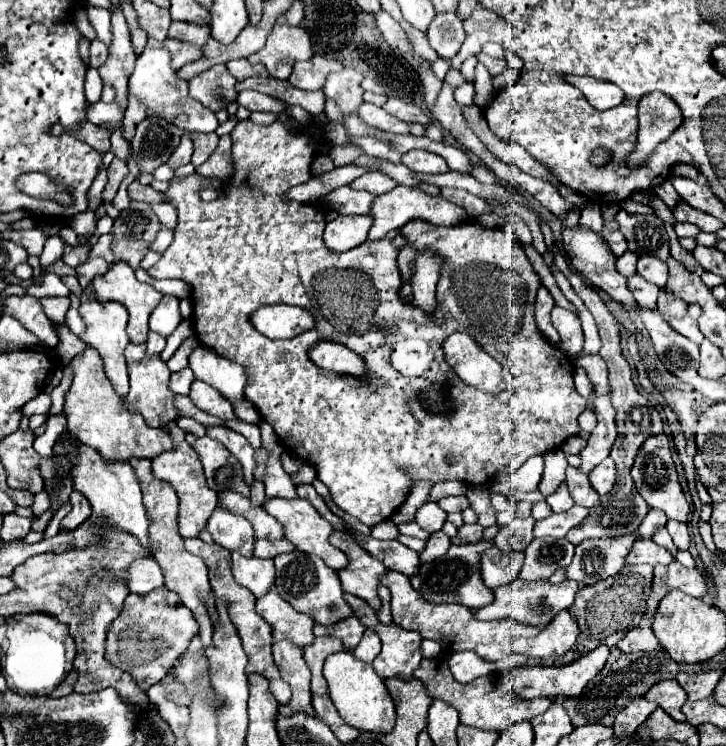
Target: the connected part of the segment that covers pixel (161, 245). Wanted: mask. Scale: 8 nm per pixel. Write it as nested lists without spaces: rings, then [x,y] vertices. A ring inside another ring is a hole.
[[[162,227],[160,231],[158,231],[158,237],[156,237],[156,241],[152,243],[152,251],[158,251],[158,253],[162,253],[170,243],[172,243],[172,239],[174,239],[174,231],[172,229],[166,229],[166,227]]]

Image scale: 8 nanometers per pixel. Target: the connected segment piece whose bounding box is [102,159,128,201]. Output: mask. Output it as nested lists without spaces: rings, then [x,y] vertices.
[[[114,159],[110,163],[110,167],[106,169],[106,173],[108,173],[108,183],[106,183],[104,191],[102,191],[102,201],[112,201],[118,187],[120,187],[120,183],[122,183],[122,179],[128,175],[128,167],[126,167],[124,161]]]

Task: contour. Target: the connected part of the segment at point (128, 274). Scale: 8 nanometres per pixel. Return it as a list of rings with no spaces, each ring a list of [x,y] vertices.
[[[118,261],[114,263],[112,267],[108,267],[108,271],[104,275],[96,275],[94,277],[94,283],[92,283],[94,291],[96,291],[96,299],[102,299],[102,301],[112,301],[112,299],[118,299],[120,303],[126,305],[128,313],[130,313],[130,321],[128,321],[128,335],[130,335],[130,341],[136,341],[136,343],[144,343],[146,337],[148,337],[148,317],[150,313],[158,307],[160,299],[162,299],[162,293],[156,291],[152,285],[148,283],[140,283],[134,275],[134,269],[124,263],[124,261]]]

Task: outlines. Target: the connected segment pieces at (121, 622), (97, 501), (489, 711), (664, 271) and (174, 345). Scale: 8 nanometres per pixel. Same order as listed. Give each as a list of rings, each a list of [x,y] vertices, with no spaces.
[[[166,587],[150,591],[148,595],[128,595],[124,599],[124,607],[106,635],[106,659],[128,671],[136,685],[142,691],[148,691],[150,685],[158,683],[168,669],[174,665],[176,657],[180,657],[190,639],[198,633],[198,623],[188,607],[180,603],[180,597]]]
[[[80,441],[76,443],[78,447],[78,463],[72,467],[72,481],[74,481],[74,489],[80,491],[92,505],[92,517],[100,517],[104,515],[108,525],[112,527],[120,527],[128,533],[132,533],[134,537],[138,537],[138,541],[148,547],[148,527],[150,527],[150,519],[146,517],[146,507],[142,505],[142,493],[140,493],[140,485],[136,483],[134,471],[130,467],[130,463],[124,461],[104,461],[102,455],[98,455],[92,447],[82,445]]]
[[[422,659],[420,667],[414,671],[414,677],[420,679],[428,691],[428,695],[432,699],[442,699],[444,703],[448,703],[450,707],[456,707],[460,713],[460,723],[468,725],[468,727],[476,727],[476,729],[504,729],[510,727],[512,723],[518,721],[530,721],[532,717],[544,713],[550,707],[550,699],[522,699],[512,691],[512,677],[510,671],[506,671],[506,679],[502,679],[501,675],[484,675],[474,679],[468,685],[458,683],[448,665],[442,663],[440,659]]]
[[[644,255],[638,259],[638,275],[642,275],[646,281],[656,283],[658,287],[664,287],[668,279],[668,265],[656,257]]]
[[[184,319],[184,321],[176,327],[176,331],[168,337],[168,343],[166,343],[164,351],[160,353],[160,355],[162,355],[162,359],[164,359],[164,361],[168,361],[168,359],[174,355],[174,351],[180,347],[180,343],[182,343],[186,337],[190,337],[190,335],[194,335],[192,321],[190,321],[190,319]]]

